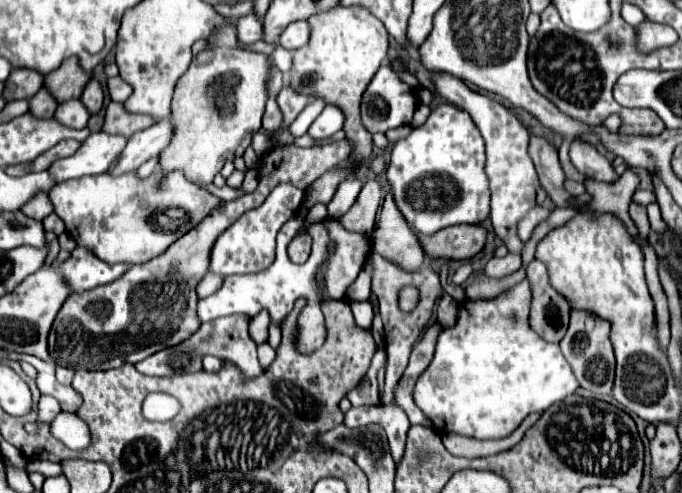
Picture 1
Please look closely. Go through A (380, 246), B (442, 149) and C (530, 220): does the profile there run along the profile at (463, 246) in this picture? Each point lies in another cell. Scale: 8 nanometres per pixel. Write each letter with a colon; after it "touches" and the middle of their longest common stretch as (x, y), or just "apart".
A: touches (421, 245)
B: touches (446, 227)
C: apart

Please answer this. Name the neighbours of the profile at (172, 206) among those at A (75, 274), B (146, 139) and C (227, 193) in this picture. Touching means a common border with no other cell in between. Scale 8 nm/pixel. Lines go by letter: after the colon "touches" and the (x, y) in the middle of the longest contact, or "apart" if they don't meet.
A: touches (100, 258)
B: touches (120, 174)
C: touches (212, 194)

